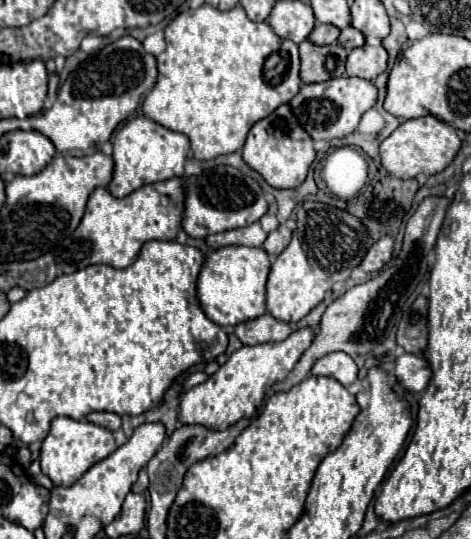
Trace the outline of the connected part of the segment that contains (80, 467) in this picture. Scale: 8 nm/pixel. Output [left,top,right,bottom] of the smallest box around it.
[41,417,117,487]

